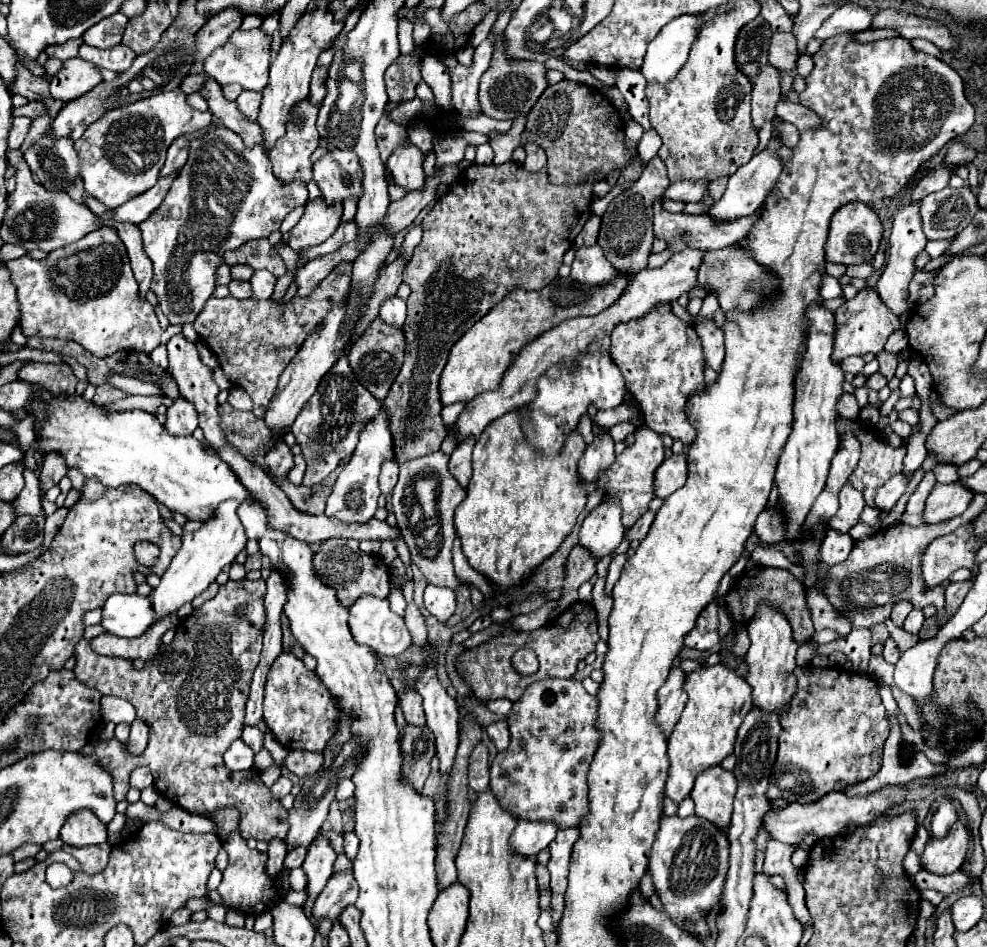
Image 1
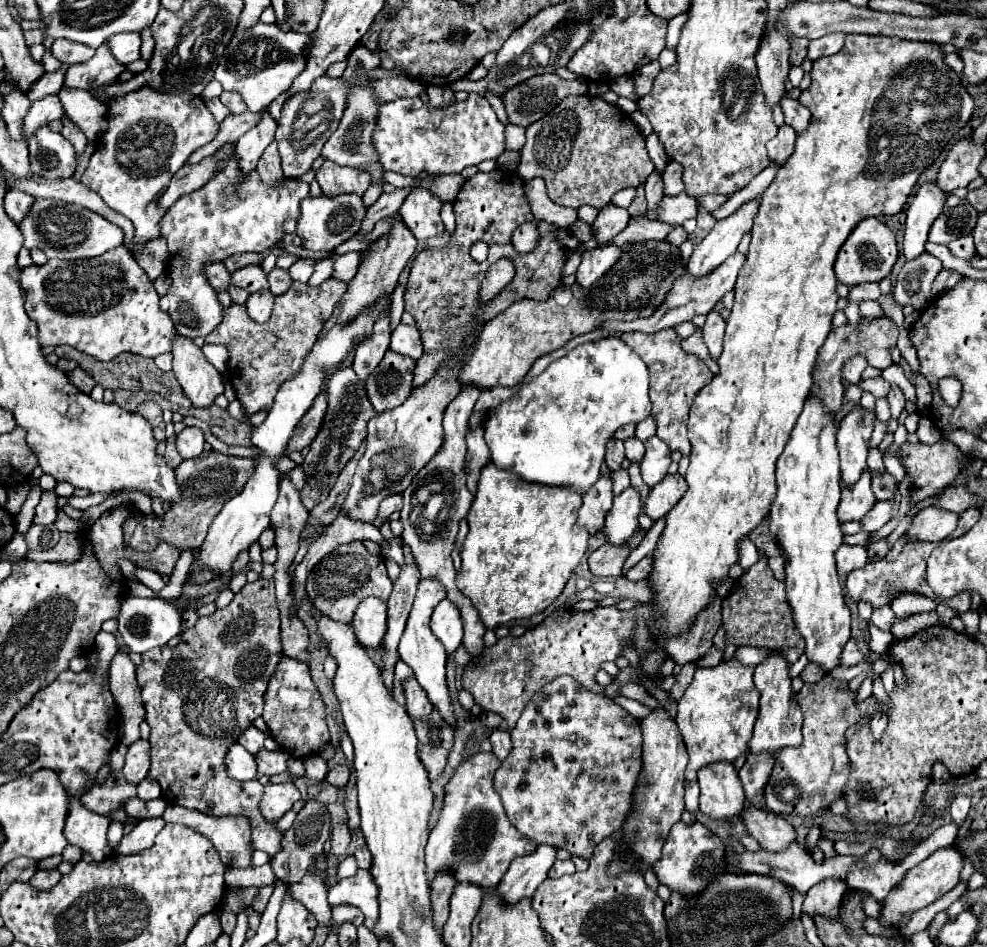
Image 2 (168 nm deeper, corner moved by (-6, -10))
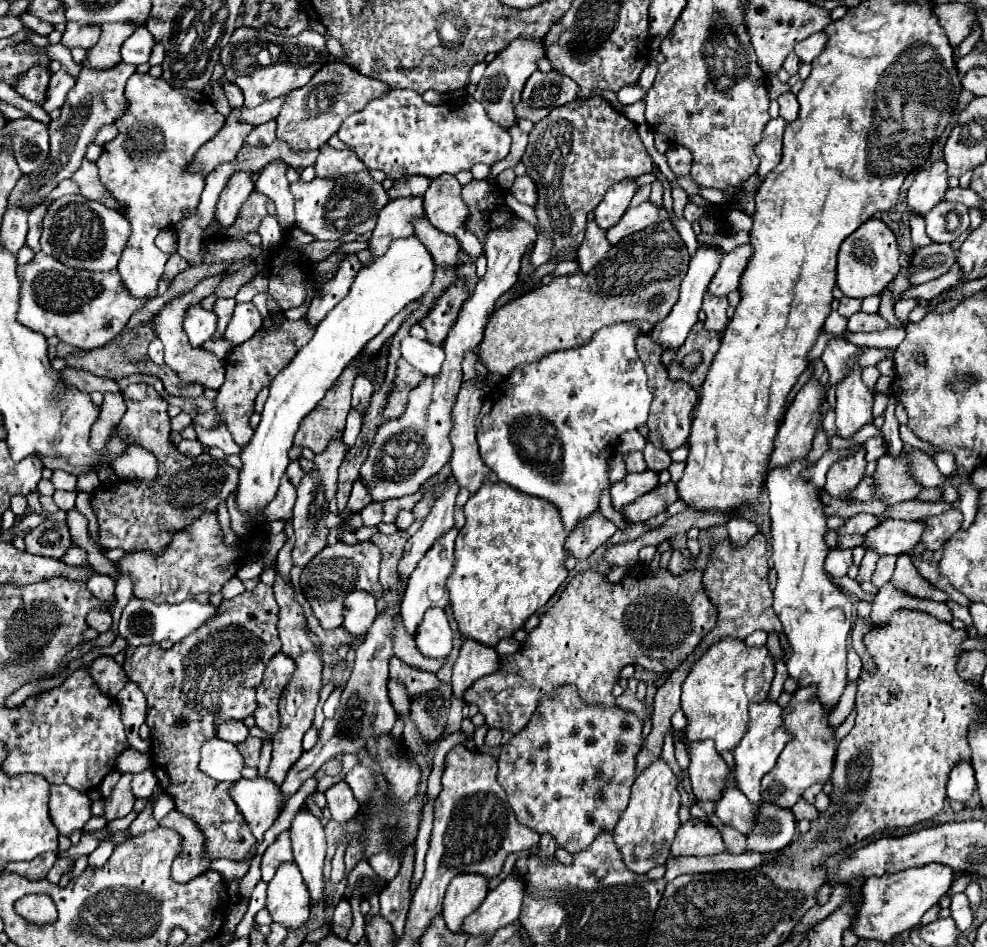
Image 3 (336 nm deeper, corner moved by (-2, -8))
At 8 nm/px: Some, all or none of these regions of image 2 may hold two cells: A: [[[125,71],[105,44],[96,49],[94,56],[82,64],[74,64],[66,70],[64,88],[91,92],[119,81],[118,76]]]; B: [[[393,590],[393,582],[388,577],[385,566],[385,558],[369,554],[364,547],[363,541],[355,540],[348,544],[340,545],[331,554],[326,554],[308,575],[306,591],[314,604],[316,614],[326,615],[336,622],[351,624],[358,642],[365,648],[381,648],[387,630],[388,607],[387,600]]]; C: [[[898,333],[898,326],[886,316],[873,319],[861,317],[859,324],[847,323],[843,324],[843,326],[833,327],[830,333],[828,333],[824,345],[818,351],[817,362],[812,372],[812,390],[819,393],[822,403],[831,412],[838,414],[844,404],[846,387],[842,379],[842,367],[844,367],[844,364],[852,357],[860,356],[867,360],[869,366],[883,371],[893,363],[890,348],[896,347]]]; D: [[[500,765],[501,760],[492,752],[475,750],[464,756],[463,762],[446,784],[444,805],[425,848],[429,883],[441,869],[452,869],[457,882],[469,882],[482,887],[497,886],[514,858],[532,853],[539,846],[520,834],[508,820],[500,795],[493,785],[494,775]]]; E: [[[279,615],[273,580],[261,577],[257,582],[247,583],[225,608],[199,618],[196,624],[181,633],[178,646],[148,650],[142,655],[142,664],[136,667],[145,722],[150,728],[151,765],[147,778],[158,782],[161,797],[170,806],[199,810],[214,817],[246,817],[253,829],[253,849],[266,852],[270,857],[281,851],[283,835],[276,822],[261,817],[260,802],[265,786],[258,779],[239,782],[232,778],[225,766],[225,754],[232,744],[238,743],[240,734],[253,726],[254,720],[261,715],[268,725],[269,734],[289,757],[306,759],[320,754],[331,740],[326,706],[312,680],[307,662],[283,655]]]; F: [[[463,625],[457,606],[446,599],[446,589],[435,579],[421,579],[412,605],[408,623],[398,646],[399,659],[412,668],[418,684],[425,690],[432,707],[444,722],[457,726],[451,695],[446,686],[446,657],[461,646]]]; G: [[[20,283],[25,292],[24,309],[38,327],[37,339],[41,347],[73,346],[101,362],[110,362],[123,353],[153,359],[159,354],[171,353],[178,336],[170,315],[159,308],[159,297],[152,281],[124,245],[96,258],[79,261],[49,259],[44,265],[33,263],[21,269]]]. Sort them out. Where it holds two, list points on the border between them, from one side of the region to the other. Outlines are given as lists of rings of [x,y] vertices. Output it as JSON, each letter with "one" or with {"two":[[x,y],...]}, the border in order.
{"A":"one","B":{"two":[[386,603],[379,597],[366,597],[357,606],[351,622]]},"C":"one","D":"one","E":{"two":[[284,656],[275,665],[267,681],[263,695],[262,714]]},"F":{"two":[[445,598],[433,608],[430,614],[429,627],[447,653]]},"G":"one"}

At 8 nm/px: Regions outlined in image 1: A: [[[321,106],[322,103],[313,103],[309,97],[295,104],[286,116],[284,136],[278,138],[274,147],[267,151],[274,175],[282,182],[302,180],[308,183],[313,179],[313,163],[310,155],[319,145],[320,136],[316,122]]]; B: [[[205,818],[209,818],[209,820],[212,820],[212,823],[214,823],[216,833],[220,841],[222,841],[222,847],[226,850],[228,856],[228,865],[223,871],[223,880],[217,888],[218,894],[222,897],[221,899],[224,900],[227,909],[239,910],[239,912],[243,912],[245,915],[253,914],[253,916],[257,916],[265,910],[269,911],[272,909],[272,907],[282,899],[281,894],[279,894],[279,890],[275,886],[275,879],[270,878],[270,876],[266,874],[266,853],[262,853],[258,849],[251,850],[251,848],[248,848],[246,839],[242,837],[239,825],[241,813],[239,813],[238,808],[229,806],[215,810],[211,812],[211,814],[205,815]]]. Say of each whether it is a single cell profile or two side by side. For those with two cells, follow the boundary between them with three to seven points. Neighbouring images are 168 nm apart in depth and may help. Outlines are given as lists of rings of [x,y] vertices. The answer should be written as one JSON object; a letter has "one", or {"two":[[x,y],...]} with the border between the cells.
{"A":"one","B":"one"}

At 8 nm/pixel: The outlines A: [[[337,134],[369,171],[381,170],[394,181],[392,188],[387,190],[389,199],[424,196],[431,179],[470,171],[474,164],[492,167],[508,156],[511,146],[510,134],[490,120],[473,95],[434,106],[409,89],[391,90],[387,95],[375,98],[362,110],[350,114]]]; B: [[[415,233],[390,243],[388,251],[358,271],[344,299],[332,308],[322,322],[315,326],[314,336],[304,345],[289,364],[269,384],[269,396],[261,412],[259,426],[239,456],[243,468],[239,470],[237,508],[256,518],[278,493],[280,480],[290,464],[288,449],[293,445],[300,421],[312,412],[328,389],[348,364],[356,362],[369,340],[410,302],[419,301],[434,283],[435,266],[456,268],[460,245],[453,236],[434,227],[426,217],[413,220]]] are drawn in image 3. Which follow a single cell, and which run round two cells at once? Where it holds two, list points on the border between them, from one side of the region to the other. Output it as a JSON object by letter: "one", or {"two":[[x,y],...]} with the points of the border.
{"A":{"two":[[430,179],[424,175],[411,174],[394,181]]},"B":{"two":[[415,233],[426,249],[435,265]]}}

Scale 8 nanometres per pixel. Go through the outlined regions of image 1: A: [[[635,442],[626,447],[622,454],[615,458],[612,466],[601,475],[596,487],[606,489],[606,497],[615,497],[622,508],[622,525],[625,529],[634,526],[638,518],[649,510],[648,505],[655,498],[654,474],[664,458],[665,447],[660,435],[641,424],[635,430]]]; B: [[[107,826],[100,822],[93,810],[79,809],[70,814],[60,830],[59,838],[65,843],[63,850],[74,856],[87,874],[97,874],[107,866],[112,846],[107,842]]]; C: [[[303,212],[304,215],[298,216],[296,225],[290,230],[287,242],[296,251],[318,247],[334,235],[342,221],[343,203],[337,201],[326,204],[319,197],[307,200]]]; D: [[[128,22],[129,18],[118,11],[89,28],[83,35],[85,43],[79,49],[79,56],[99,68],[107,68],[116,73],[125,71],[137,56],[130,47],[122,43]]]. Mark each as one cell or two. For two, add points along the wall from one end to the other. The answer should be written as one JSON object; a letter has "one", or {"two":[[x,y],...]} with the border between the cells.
{"A":"one","B":{"two":[[106,842],[103,841],[81,847],[65,845]]},"C":"one","D":{"two":[[84,43],[99,48],[113,47],[121,43]]}}

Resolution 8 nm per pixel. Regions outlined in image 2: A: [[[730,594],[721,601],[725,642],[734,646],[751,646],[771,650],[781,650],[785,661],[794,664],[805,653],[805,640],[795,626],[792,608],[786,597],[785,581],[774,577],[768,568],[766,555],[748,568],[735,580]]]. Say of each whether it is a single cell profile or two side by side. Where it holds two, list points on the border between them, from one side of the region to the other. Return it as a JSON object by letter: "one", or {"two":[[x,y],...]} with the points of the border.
{"A":"one"}

